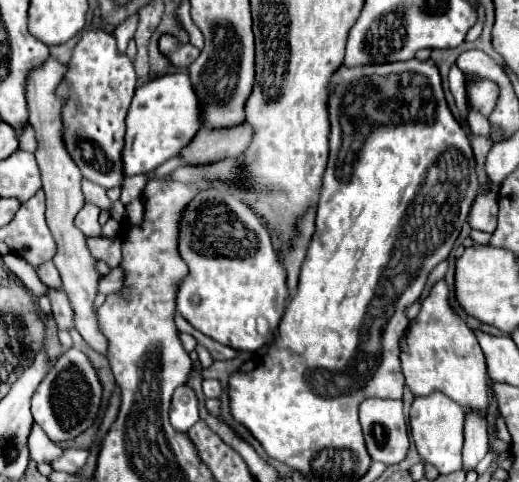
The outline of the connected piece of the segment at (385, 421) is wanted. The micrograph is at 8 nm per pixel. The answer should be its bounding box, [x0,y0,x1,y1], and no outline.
[359,399,409,465]

